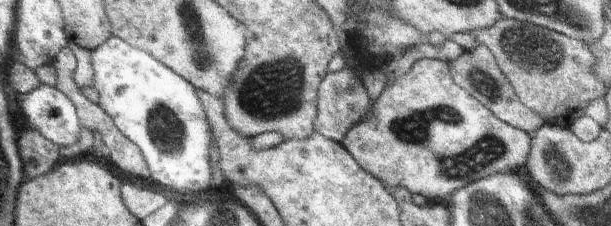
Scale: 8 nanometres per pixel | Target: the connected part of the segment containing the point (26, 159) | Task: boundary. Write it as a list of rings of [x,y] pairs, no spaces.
[[[28,130],[17,140],[20,158],[24,162],[24,172],[28,178],[48,174],[60,160],[59,146],[38,134],[36,130]]]

